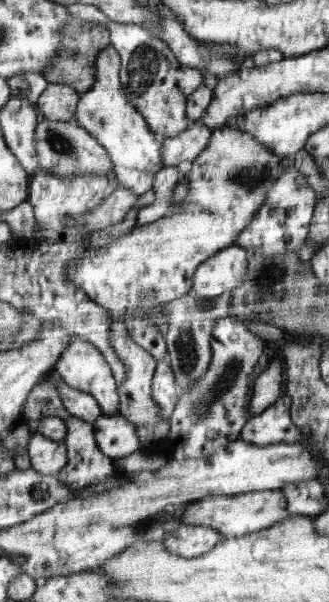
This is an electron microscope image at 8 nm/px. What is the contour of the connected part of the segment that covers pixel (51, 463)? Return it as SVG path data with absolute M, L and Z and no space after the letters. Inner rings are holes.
M37 431L31 436L27 450L32 468L41 474L57 475L69 463L65 442L53 441Z

